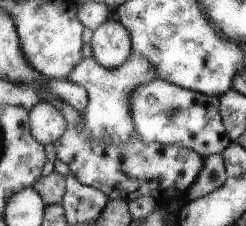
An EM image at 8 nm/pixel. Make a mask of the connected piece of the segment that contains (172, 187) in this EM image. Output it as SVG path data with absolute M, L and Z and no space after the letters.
M131 53L122 65L115 68L102 67L97 59L90 55L85 57L67 77L70 81L81 85L88 96L88 103L80 112L80 121L67 125L66 131L55 141L57 158L66 163L73 176L87 186L99 189L109 200L132 201L142 195L153 197L161 205L167 205L171 201L184 203L187 201L188 188L198 177L204 158L191 149L182 149L178 146L162 144L145 144L140 136L135 134L131 116L132 92L148 82L159 78L156 68L145 57Z

